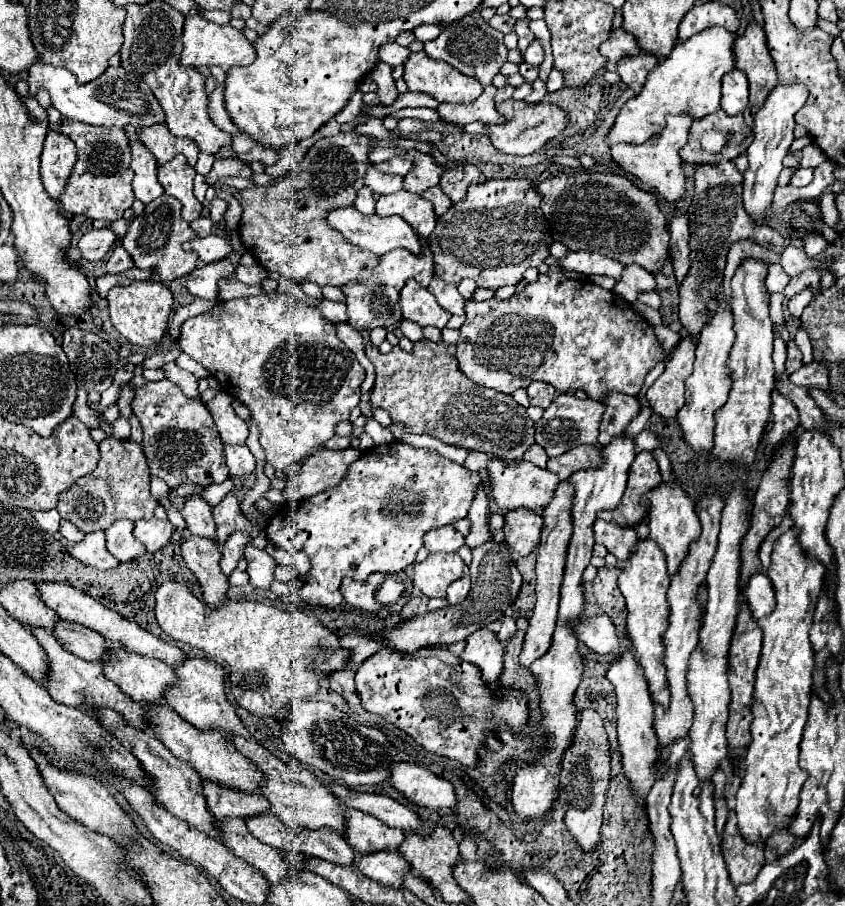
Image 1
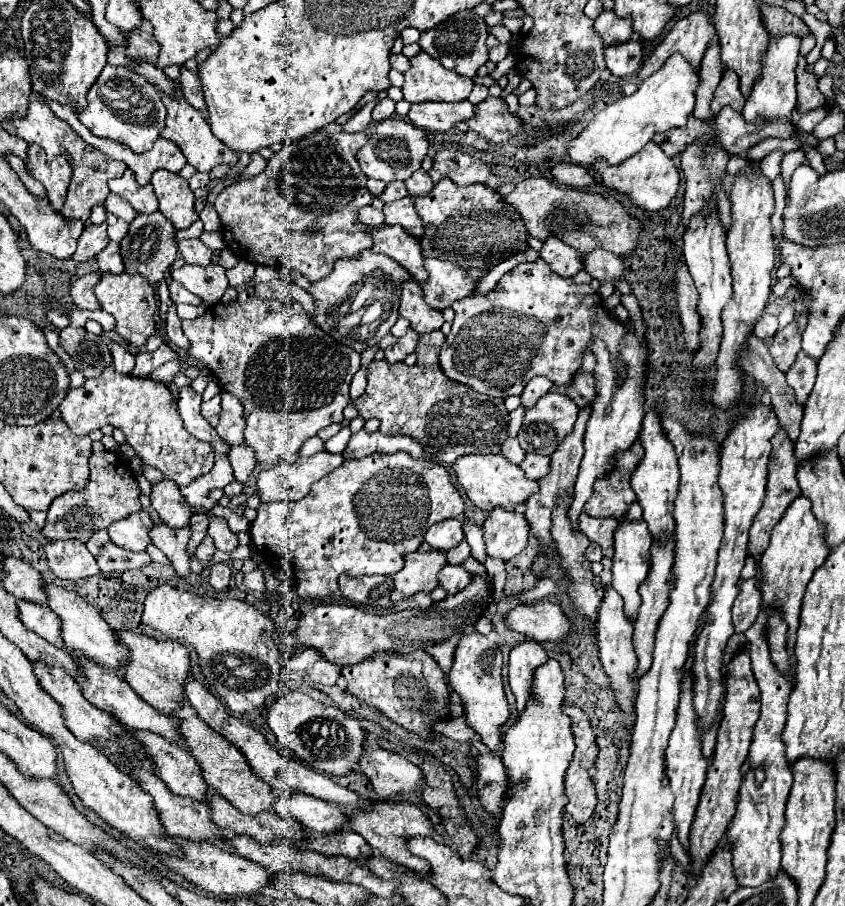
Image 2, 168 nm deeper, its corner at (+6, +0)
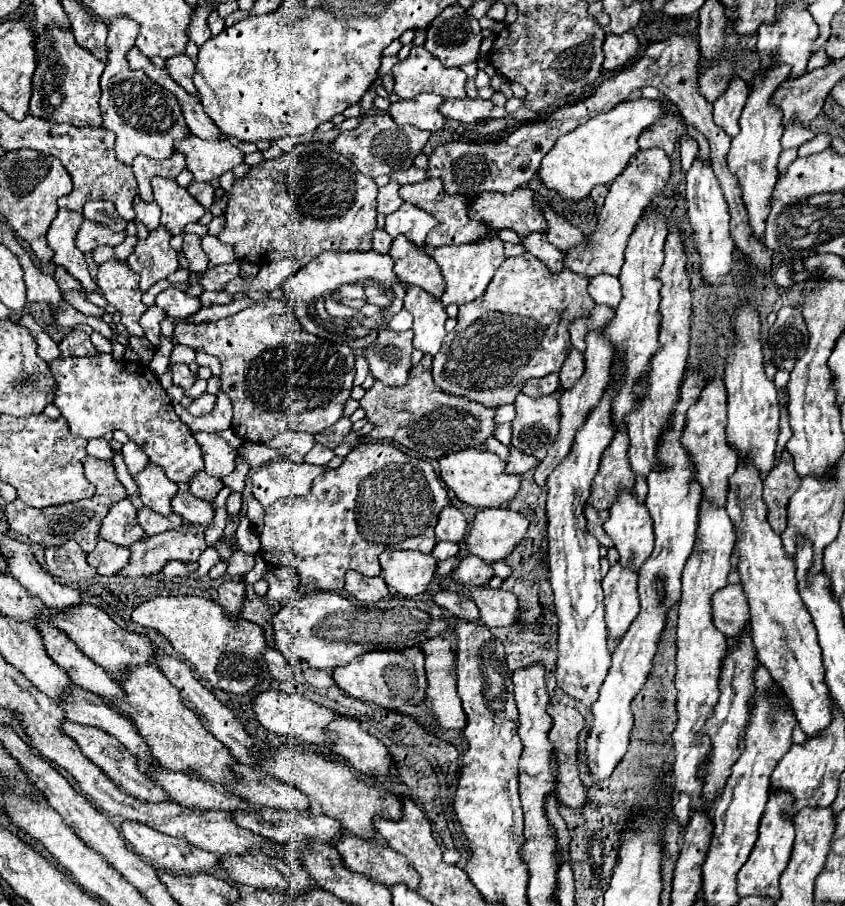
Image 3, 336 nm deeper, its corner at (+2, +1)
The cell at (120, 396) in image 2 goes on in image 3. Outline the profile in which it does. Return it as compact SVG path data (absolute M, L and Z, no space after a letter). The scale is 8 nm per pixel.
M97 354L91 358L57 358L49 362L49 368L55 378L53 404L61 410L73 436L89 440L123 430L149 456L151 464L165 470L171 482L187 482L203 468L203 456L193 432L175 414L167 392L145 364L117 362L111 354Z

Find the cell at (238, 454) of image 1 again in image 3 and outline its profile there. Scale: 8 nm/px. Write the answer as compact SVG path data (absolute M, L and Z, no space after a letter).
M169 364L171 372L173 373L173 384L181 386L183 390L189 390L195 382L195 376L191 374L187 364Z

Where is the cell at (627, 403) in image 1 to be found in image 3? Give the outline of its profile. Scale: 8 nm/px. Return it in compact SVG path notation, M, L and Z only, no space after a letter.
M571 346L565 356L565 362L561 366L561 372L559 372L561 386L571 388L581 378L581 374L583 374L583 354Z

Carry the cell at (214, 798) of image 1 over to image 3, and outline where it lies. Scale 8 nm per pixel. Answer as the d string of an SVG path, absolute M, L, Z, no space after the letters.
M73 686L73 696L69 698L69 704L59 704L69 722L101 728L107 734L115 736L139 762L155 762L153 754L149 752L149 746L139 736L135 724L131 720L125 720L125 716L121 716L119 712L113 712L101 696Z

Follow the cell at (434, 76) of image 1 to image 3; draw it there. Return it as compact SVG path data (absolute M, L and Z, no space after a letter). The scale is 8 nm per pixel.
M413 46L411 54L393 66L393 80L395 88L393 92L399 98L413 98L421 92L435 92L443 98L463 98L465 96L465 80L467 76L459 68L447 68L443 66L431 52L427 52L423 46Z

